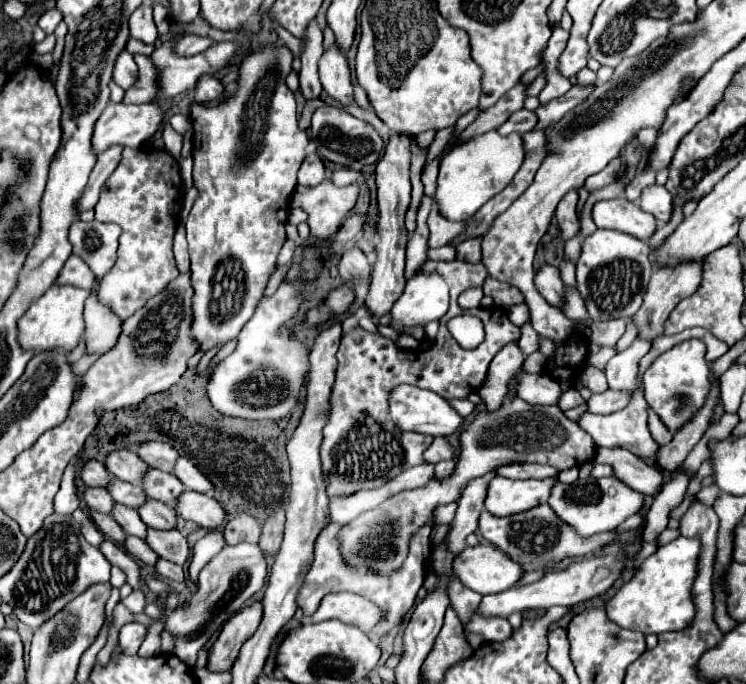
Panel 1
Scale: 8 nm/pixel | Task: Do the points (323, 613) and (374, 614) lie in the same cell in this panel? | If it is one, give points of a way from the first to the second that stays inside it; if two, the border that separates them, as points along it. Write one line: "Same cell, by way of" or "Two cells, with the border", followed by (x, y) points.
Same cell, by way of (348, 607)

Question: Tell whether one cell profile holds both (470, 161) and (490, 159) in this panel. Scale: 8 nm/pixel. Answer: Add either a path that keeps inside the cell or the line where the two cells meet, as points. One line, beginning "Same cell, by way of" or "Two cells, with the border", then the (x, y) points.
Same cell, by way of (480, 159)

